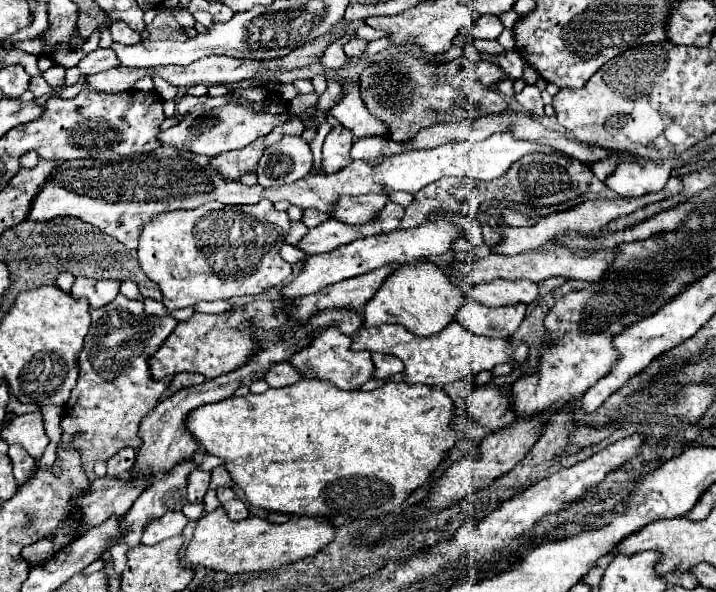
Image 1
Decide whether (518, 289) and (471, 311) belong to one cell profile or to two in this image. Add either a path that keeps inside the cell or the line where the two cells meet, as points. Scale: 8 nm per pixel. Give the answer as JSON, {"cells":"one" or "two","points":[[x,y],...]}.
{"cells":"two","points":[[467,295],[472,300],[476,300],[476,302],[480,302],[480,304],[490,308],[511,306],[517,303],[524,303],[529,307]]}

